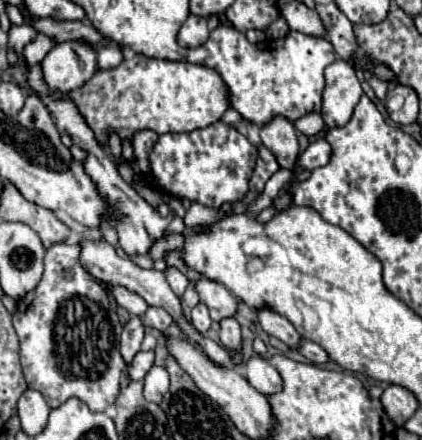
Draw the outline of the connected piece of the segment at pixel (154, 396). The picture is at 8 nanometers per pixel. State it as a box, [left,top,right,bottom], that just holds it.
[144,366,170,404]

